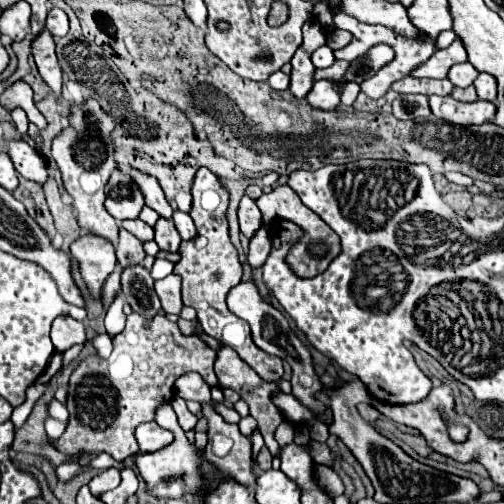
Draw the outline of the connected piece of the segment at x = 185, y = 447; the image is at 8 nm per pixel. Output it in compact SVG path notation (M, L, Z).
M173 422L171 426L167 426L169 430L175 430L175 442L159 452L151 452L151 454L137 454L135 456L135 466L139 470L139 474L143 476L143 480L147 482L149 494L153 496L161 496L161 498L173 498L173 496L185 496L185 498L193 498L193 492L197 492L203 486L203 478L199 474L199 464L203 460L203 454L197 452L197 448L193 444L189 444L189 440L185 438L185 432L181 430L181 426L177 422Z

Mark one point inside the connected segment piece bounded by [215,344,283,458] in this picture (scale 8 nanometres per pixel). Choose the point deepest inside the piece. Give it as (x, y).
(230, 369)

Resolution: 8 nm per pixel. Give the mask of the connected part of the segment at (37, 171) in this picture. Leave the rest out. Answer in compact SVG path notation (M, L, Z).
M11 140L9 146L7 146L7 154L9 154L15 170L23 178L35 180L39 184L43 184L47 180L47 162L25 140Z

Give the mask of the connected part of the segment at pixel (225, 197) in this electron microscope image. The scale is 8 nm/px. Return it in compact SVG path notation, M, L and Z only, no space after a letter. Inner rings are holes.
M199 168L193 182L193 208L191 218L197 226L197 238L181 244L181 260L175 264L173 274L181 276L181 294L183 304L193 306L197 310L197 320L201 322L205 334L223 340L223 330L233 320L239 320L235 314L227 310L225 298L233 286L241 282L241 262L237 258L237 250L231 244L227 206L229 206L229 190L221 184L221 180L207 168Z

